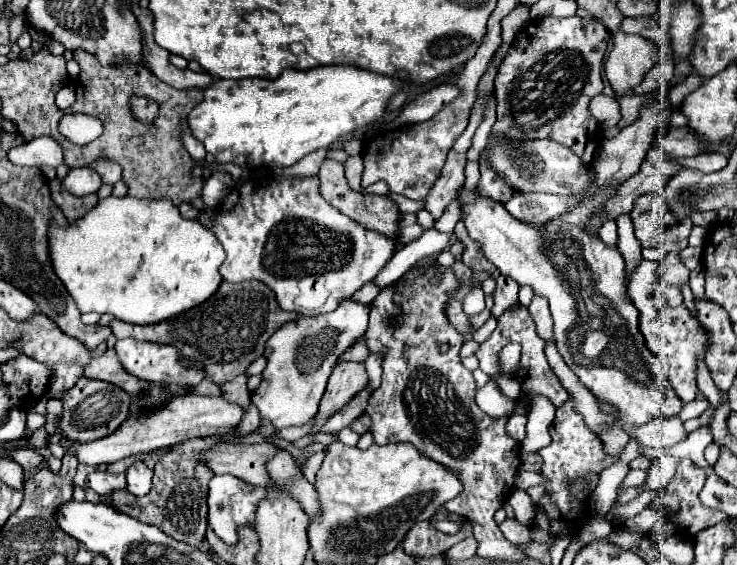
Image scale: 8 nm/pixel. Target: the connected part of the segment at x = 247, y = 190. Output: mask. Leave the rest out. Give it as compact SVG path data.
M311 176L311 178L303 178L303 180L291 180L291 178L263 178L263 180L251 180L251 182L243 182L239 188L235 186L233 192L223 200L221 204L221 210L217 210L217 214L213 218L205 216L205 212L199 216L199 222L205 222L209 230L213 230L213 234L217 236L217 240L223 244L225 248L225 254L227 258L223 260L223 264L219 266L219 274L223 276L223 280L227 282L243 282L247 278L255 278L255 280L261 280L265 282L267 286L271 286L271 290L275 290L277 294L277 302L283 310L295 310L297 314L303 314L303 316L317 316L317 314L323 314L323 312L331 312L335 310L335 306L343 300L343 298L349 298L353 292L357 292L363 284L371 282L379 270L383 270L383 266L391 260L391 256L397 252L397 246L395 246L395 240L385 236L385 234L379 234L375 230L369 230L365 228L363 224L351 220L349 216L341 214L339 210L335 210L331 204L327 204L323 198L321 198L321 192L319 192L319 180L317 176Z

